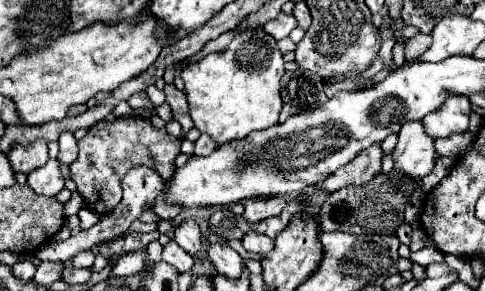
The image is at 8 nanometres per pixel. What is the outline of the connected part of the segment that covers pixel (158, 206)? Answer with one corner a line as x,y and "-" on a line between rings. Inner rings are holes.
161,195
157,197
157,203
155,203
151,209
153,209
159,217
163,217
163,219
175,219
175,217
179,215
179,211
181,211
181,207
169,207
169,205
165,205

